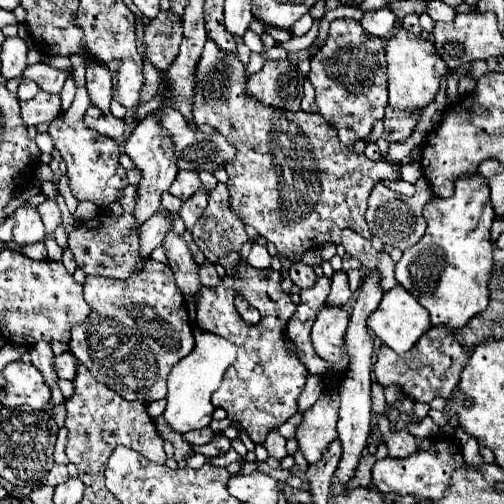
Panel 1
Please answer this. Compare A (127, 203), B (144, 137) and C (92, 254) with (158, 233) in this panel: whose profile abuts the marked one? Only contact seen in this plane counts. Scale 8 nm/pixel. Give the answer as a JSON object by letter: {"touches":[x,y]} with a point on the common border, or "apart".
{"A":"apart","B":{"touches":[148,218]},"C":{"touches":[139,244]}}

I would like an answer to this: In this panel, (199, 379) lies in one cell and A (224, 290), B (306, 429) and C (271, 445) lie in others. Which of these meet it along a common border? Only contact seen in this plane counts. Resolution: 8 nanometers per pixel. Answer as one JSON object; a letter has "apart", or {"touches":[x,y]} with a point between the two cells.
{"A":{"touches":[228,365]},"B":"apart","C":"apart"}

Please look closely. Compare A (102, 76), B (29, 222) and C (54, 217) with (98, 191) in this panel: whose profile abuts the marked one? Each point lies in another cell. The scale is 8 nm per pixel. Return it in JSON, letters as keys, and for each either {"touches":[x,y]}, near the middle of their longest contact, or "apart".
{"A":{"touches":[88,94]},"B":"apart","C":"apart"}

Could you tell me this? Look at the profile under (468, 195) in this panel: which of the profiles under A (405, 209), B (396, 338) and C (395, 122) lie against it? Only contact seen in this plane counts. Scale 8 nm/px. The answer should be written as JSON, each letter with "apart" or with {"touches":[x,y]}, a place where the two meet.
{"A":{"touches":[426,225]},"B":{"touches":[417,301]},"C":"apart"}

